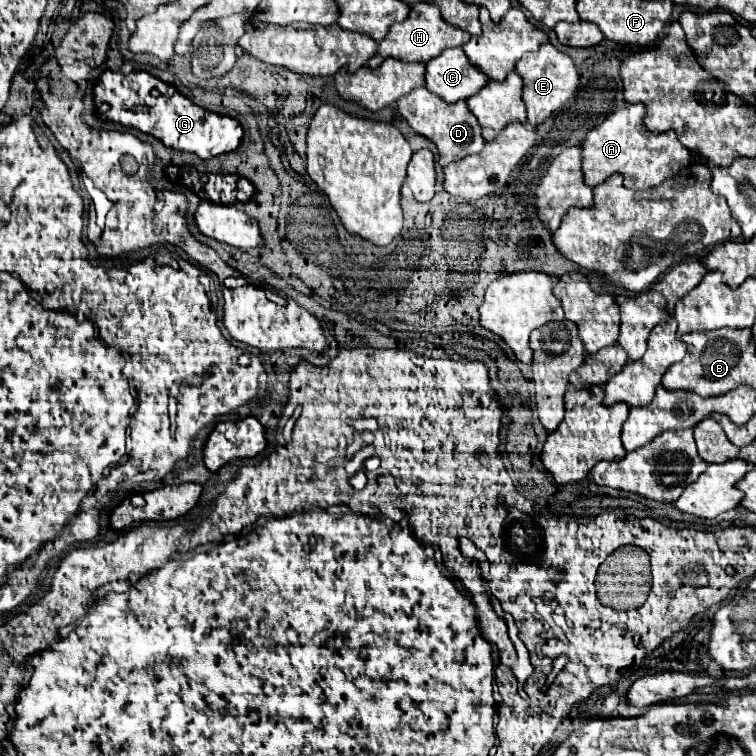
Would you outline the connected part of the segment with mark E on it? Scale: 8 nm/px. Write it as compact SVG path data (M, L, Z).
M541 44L539 50L525 54L515 68L523 78L523 102L527 106L527 120L529 124L537 126L545 122L553 112L565 106L569 98L577 94L579 88L579 72L575 68L575 62L565 52L557 50L553 44Z

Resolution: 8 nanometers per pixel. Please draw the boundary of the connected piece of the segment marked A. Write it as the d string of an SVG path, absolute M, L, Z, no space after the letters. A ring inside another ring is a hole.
M627 104L625 108L613 110L603 124L595 126L587 138L583 140L583 174L589 186L601 184L607 176L621 172L625 176L625 186L631 190L645 190L661 184L667 178L673 178L681 172L689 162L691 154L677 140L677 134L666 132L649 132L643 124L645 106L643 104Z

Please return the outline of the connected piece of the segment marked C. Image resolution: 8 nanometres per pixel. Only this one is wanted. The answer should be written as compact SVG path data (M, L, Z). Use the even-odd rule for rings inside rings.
M463 48L443 50L437 58L427 62L425 88L441 96L445 102L467 100L481 90L489 78L469 62Z

